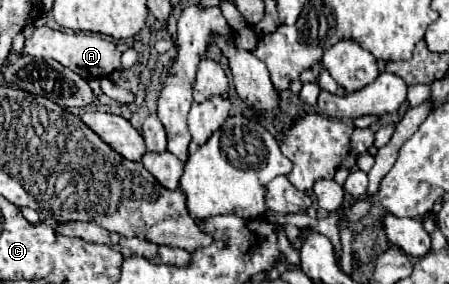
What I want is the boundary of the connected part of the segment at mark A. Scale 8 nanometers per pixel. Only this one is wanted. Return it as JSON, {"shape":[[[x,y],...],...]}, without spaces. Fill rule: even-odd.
{"shape":[[[47,26],[37,28],[31,38],[25,40],[23,50],[19,56],[43,56],[43,58],[53,58],[59,64],[71,68],[85,80],[95,80],[103,76],[111,76],[115,70],[123,70],[121,64],[121,52],[117,50],[117,44],[97,36],[97,34],[85,34],[85,32],[65,32],[65,30],[51,30]]]}

